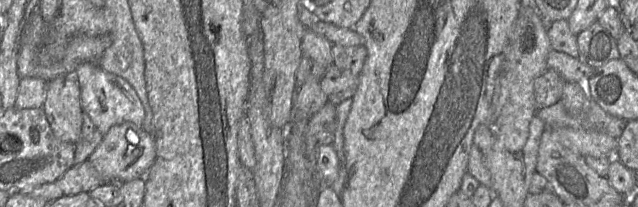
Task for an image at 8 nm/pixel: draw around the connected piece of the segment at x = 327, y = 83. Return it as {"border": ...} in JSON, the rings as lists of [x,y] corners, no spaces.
{"border":[[[332,64],[326,69],[319,82],[328,101],[338,105],[353,97],[358,86],[358,75],[352,74],[350,71],[340,70]]]}

